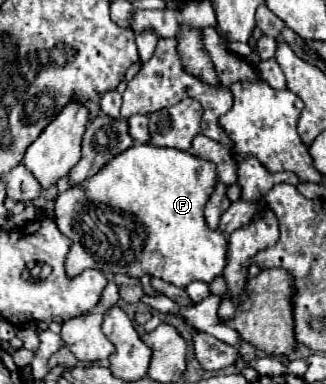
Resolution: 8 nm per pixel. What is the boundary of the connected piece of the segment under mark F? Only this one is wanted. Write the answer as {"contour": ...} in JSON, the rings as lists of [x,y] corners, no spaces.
{"contour":[[[134,144],[122,154],[114,156],[104,168],[82,184],[70,186],[60,192],[54,206],[54,220],[58,230],[72,242],[66,256],[66,276],[76,278],[84,270],[102,270],[106,276],[124,274],[130,278],[140,278],[144,274],[162,278],[180,288],[202,278],[212,282],[224,272],[226,266],[226,238],[206,226],[204,204],[212,196],[216,186],[216,166],[208,160],[196,158],[190,152],[176,148],[160,148],[154,144]]]}

